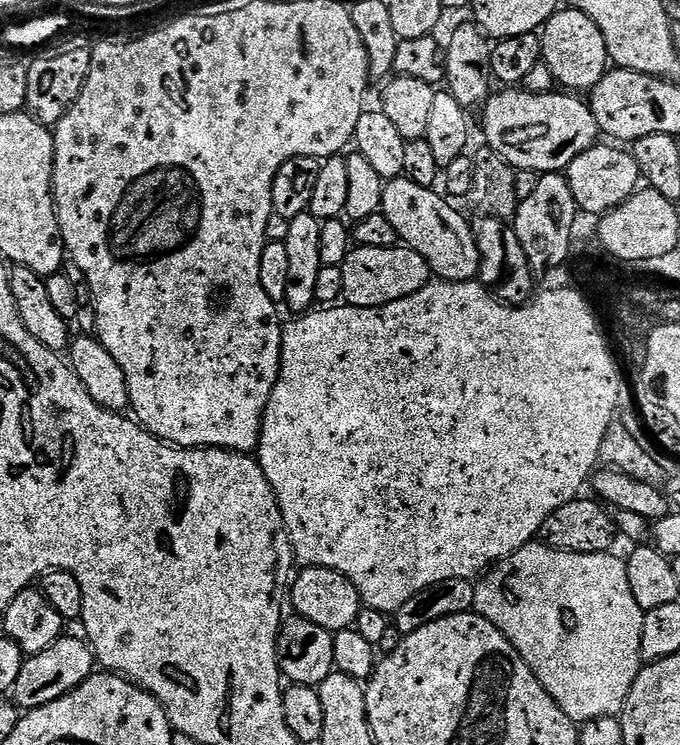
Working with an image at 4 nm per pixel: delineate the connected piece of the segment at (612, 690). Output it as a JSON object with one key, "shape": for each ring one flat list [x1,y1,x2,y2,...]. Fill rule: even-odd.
{"shape":[[533,542,524,548,519,548,514,555,499,561,476,584,475,612,482,618,489,620,494,626,498,626,498,630,512,643,514,650,518,650,520,659,526,662,526,666,530,666,530,670,536,675,538,682,542,682,542,686,550,694,550,698,554,698,554,702,558,702,560,709,570,719,577,722,619,717,624,711,624,703,627,702,630,690,634,686,642,667,640,647,642,646,642,622,645,613,634,599,634,590,630,590,627,563,621,557,619,560,618,557,612,555,608,552,599,552,598,554,563,552,557,548,551,548,546,543]]}

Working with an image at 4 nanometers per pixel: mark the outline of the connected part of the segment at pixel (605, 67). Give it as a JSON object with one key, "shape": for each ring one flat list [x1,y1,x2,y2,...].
{"shape":[[561,7,544,23,539,37,542,42,540,59,550,66,550,74,554,74,561,89,590,90,610,71,606,38,602,38,602,30,598,30,593,20,576,8]]}

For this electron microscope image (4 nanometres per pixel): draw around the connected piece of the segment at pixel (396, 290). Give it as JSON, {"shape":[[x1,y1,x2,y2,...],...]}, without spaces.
{"shape":[[407,246,394,248,362,248,353,247,349,251,344,263,339,265,342,270,342,286,344,287,343,299,353,308,381,308,390,302,398,302,407,296,413,296,422,290,433,279,432,268,414,249]]}

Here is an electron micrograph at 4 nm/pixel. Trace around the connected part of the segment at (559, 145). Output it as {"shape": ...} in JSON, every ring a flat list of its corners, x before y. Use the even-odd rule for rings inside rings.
{"shape":[[508,86,499,92,493,91,488,99,482,105,482,113,484,112,484,136,487,147,494,149,505,162,511,164,513,168,522,172,539,172,541,174,560,174,563,173,569,166,570,162,574,162,574,158,578,158,578,154,582,154,586,150,590,150,601,139,600,124,596,120,596,116,592,112,591,107,587,103,584,104,579,100,579,95,569,94,564,90,553,90,551,92,529,92,520,86]]}

